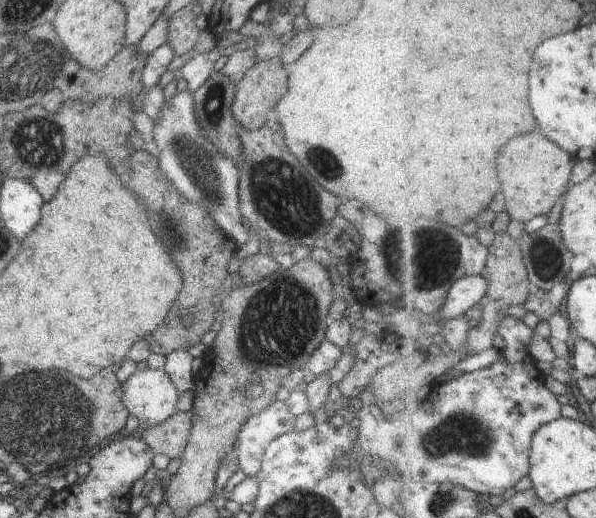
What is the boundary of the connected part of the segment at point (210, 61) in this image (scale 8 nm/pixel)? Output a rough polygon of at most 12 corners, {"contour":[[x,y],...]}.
{"contour":[[220,49],[195,54],[178,71],[194,93],[217,67]]}

